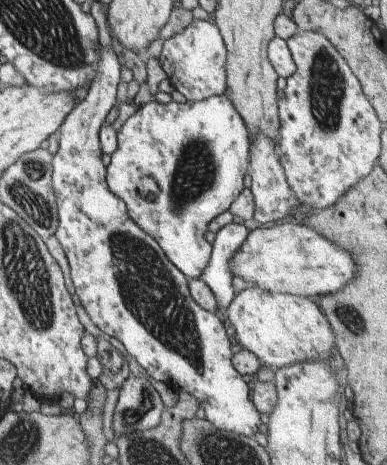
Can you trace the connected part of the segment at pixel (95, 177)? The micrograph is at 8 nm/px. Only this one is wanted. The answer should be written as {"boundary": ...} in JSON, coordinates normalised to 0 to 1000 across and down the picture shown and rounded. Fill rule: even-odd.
{"boundary":[[[264,105],[253,155],[222,211],[171,247],[150,280],[152,316],[134,355],[152,477],[140,505],[173,551],[194,628],[238,692],[276,727],[305,727],[388,809],[450,839],[475,839],[506,854],[532,888],[532,903],[563,925],[656,944],[674,912],[672,886],[649,858],[641,824],[599,783],[602,761],[579,697],[556,673],[509,654],[488,626],[483,594],[439,563],[403,514],[331,465],[320,432],[279,404],[256,284],[300,224],[310,174],[313,148],[300,116]]]}

